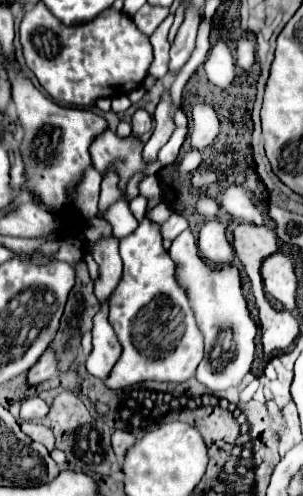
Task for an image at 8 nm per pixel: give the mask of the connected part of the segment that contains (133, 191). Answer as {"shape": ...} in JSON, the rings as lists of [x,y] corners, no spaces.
{"shape":[[[136,172],[136,176],[132,176],[132,180],[128,180],[128,196],[126,196],[126,202],[132,202],[140,194],[138,186],[140,186],[140,180],[142,178],[144,178],[144,172]]]}

